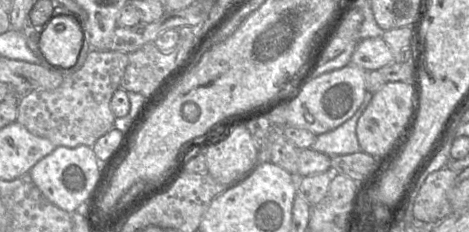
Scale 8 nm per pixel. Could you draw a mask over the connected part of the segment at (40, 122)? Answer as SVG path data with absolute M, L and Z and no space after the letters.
M90 50L83 66L75 73L63 78L62 84L52 91L31 91L21 95L16 121L32 134L50 140L56 147L75 148L80 145L92 147L112 128L121 124L113 115L110 102L114 92L121 88L120 82L128 64L128 54L120 51Z

